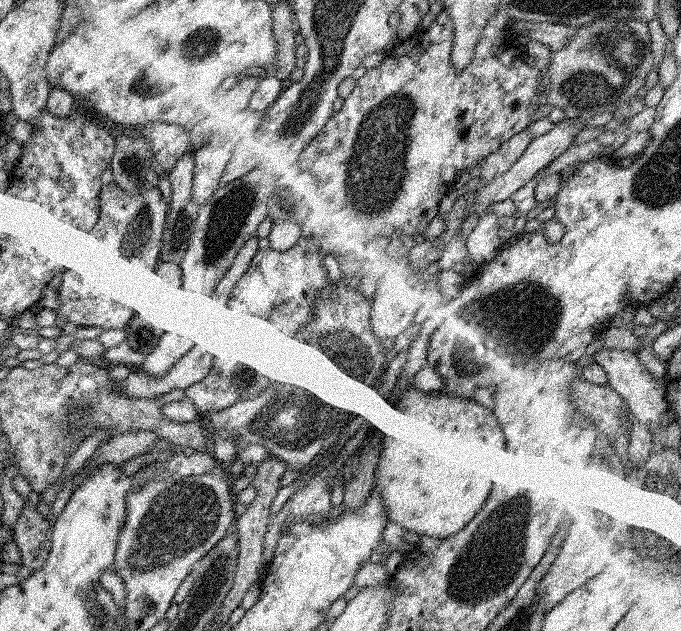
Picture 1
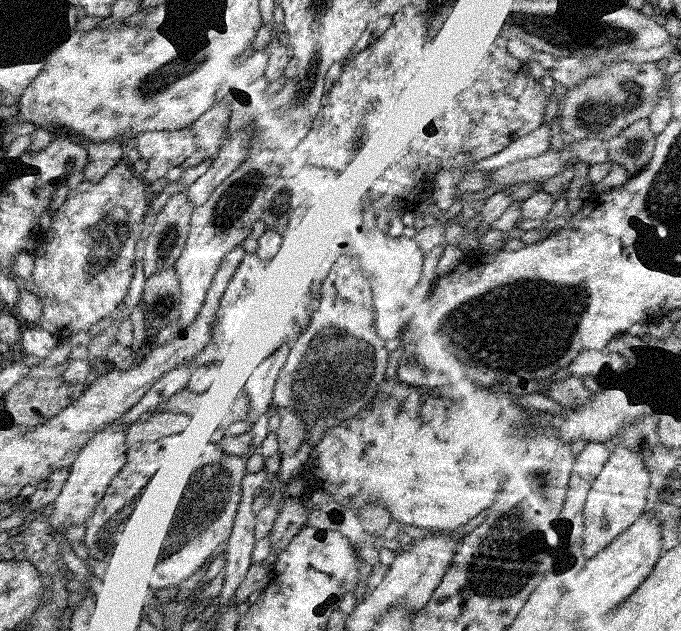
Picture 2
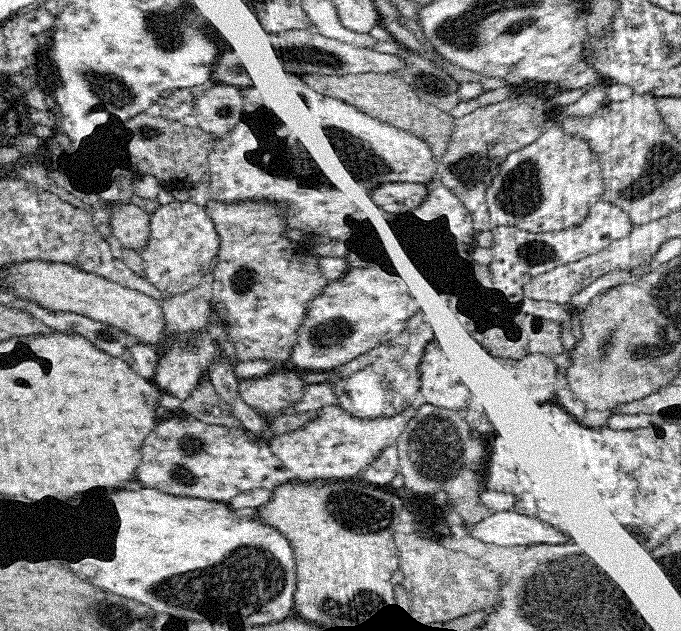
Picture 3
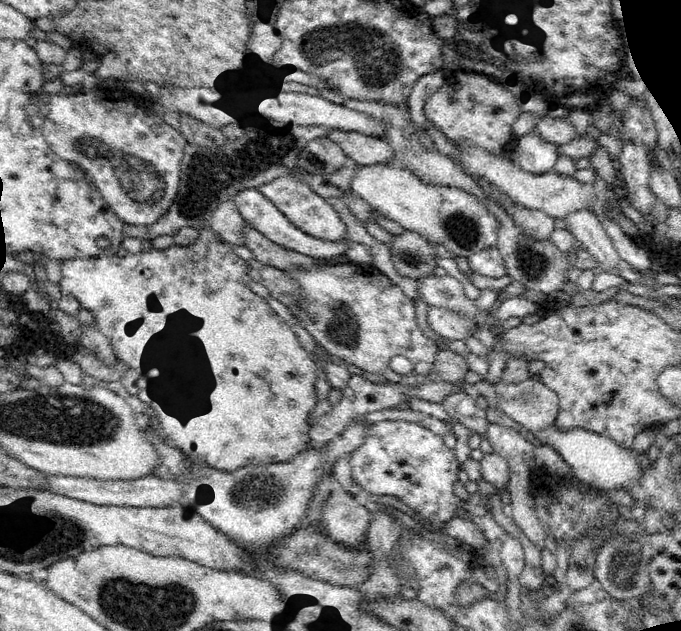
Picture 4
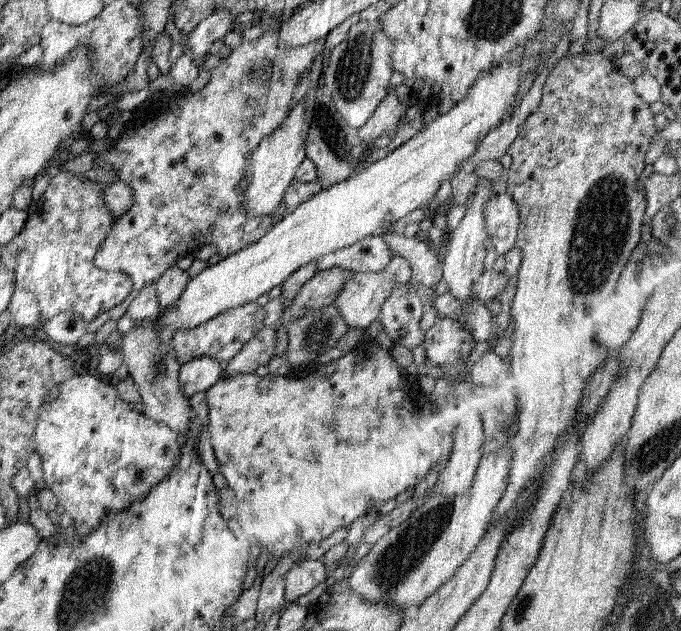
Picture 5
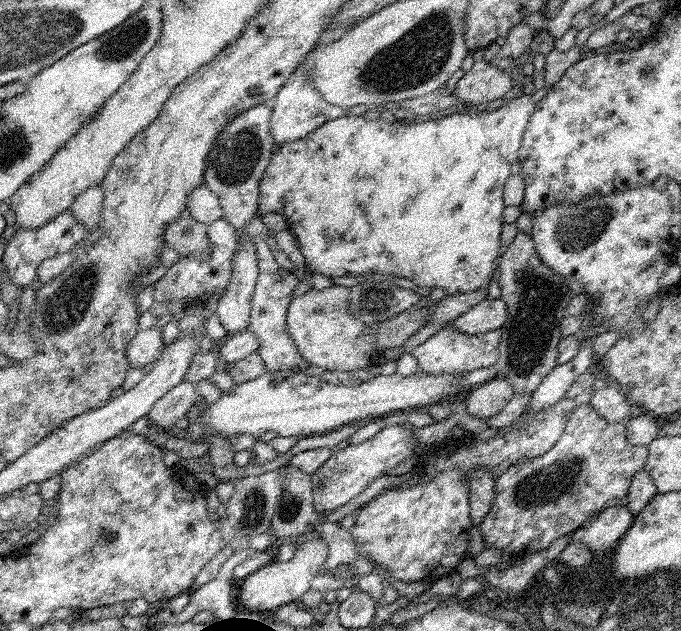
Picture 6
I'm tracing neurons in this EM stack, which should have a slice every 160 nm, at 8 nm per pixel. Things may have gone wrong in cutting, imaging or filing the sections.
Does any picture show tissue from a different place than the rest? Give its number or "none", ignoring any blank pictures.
3

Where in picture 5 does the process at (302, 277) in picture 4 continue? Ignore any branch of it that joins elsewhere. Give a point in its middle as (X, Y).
(360, 302)

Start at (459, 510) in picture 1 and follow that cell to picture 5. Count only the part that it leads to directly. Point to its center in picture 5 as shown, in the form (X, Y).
(307, 456)

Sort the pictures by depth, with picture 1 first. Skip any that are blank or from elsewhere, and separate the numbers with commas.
1, 2, 4, 6, 5

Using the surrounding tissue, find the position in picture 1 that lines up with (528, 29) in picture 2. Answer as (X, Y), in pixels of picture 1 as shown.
(534, 1)

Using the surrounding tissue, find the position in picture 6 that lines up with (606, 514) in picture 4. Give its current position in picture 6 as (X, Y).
(23, 429)

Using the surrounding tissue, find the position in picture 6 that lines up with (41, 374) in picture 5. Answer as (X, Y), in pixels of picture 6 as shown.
(640, 362)

